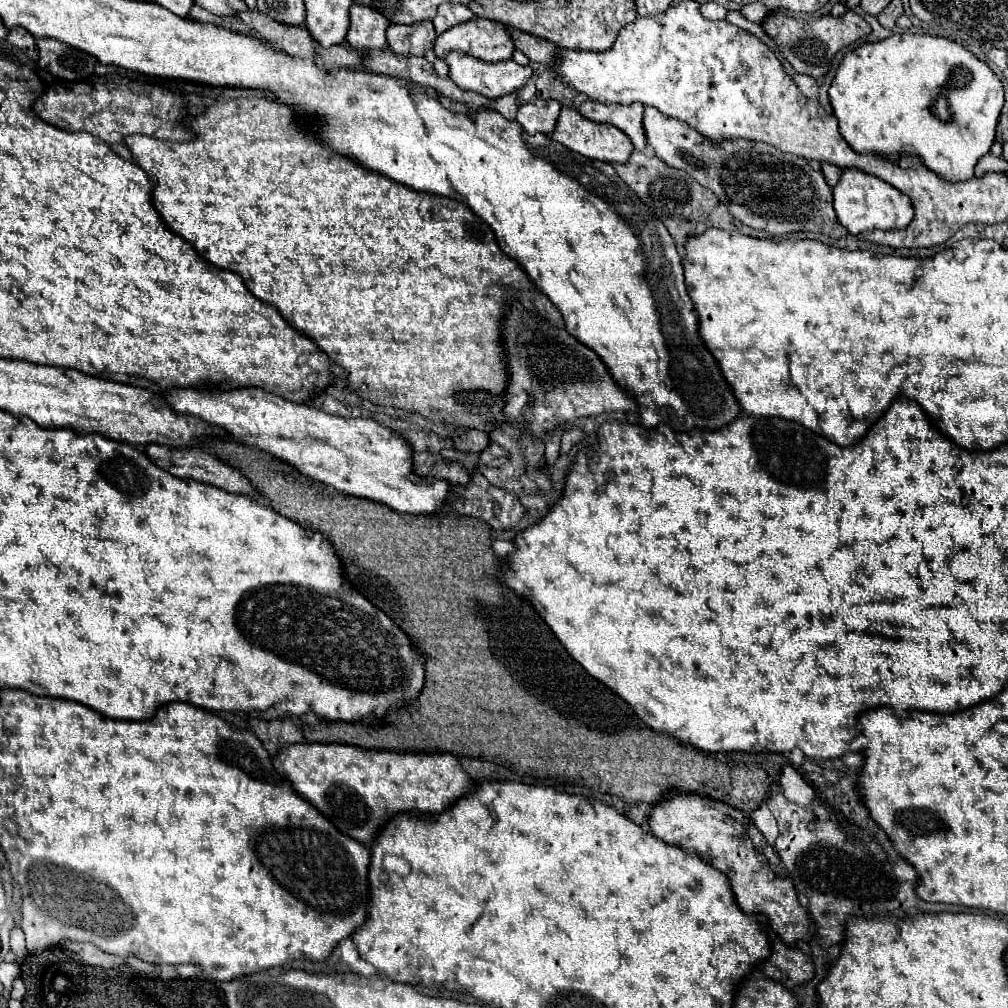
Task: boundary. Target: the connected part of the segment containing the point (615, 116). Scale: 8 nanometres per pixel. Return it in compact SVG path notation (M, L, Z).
M584 101L580 105L580 113L596 123L610 123L618 129L622 129L632 145L638 151L646 149L646 135L642 125L642 113L644 105L632 103L632 105L620 105L620 103L596 103L596 101Z

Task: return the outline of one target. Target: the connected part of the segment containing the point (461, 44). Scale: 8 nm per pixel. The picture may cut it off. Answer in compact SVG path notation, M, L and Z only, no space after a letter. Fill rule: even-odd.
M474 17L468 23L460 23L438 35L434 51L440 59L444 59L448 51L464 51L476 59L496 63L512 59L516 47L506 25L492 19Z

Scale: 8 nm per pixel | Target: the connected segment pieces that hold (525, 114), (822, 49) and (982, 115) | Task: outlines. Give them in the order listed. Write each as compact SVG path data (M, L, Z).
M534 99L518 107L516 121L524 127L528 135L544 133L546 137L550 137L560 115L560 107L562 105L554 99Z
M772 11L764 17L762 27L764 27L766 35L776 41L780 55L794 67L794 71L802 73L802 75L810 75L814 79L820 79L828 73L832 59L840 49L852 45L854 41L866 37L872 31L870 25L860 15L856 15L854 11L846 11L838 19L832 15L824 15L824 17L812 19L812 21L786 17L782 13Z
M896 33L884 41L878 43L864 43L860 47L856 47L854 51L850 51L838 71L836 77L830 85L830 101L834 107L834 115L840 123L840 133L842 137L848 141L848 145L858 151L858 153L880 153L886 155L890 159L898 159L900 153L912 153L912 155L920 155L926 163L926 167L930 171L936 171L936 175L946 177L948 181L964 181L964 179L972 179L974 177L974 165L978 163L978 159L982 155L986 155L992 147L992 143L996 141L996 123L1004 105L1004 89L1002 89L1002 81L994 75L994 71L980 59L976 59L968 49L964 49L962 45L948 41L944 37L934 37L934 35L914 35L914 33Z

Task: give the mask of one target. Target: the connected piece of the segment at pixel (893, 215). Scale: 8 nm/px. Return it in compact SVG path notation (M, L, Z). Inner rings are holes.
M844 169L840 181L836 183L836 187L832 187L832 197L834 197L834 209L836 209L836 217L838 221L852 233L864 233L864 231L874 231L874 229L904 229L912 217L912 203L910 199L900 193L896 187L884 183L882 179L876 179L864 171L856 171L856 169Z

